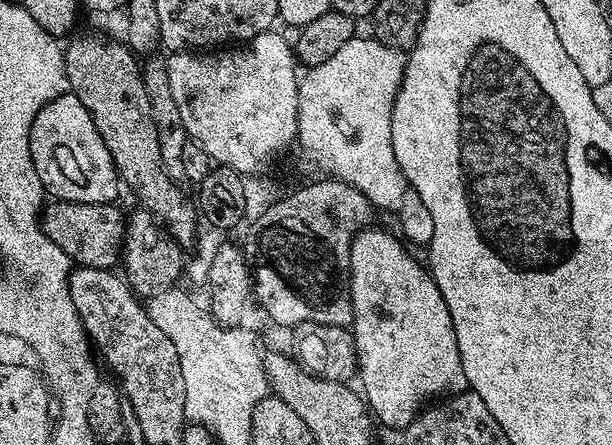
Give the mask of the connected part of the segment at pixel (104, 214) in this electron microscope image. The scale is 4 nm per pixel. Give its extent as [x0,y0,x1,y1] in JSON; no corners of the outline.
[39,200,126,270]

